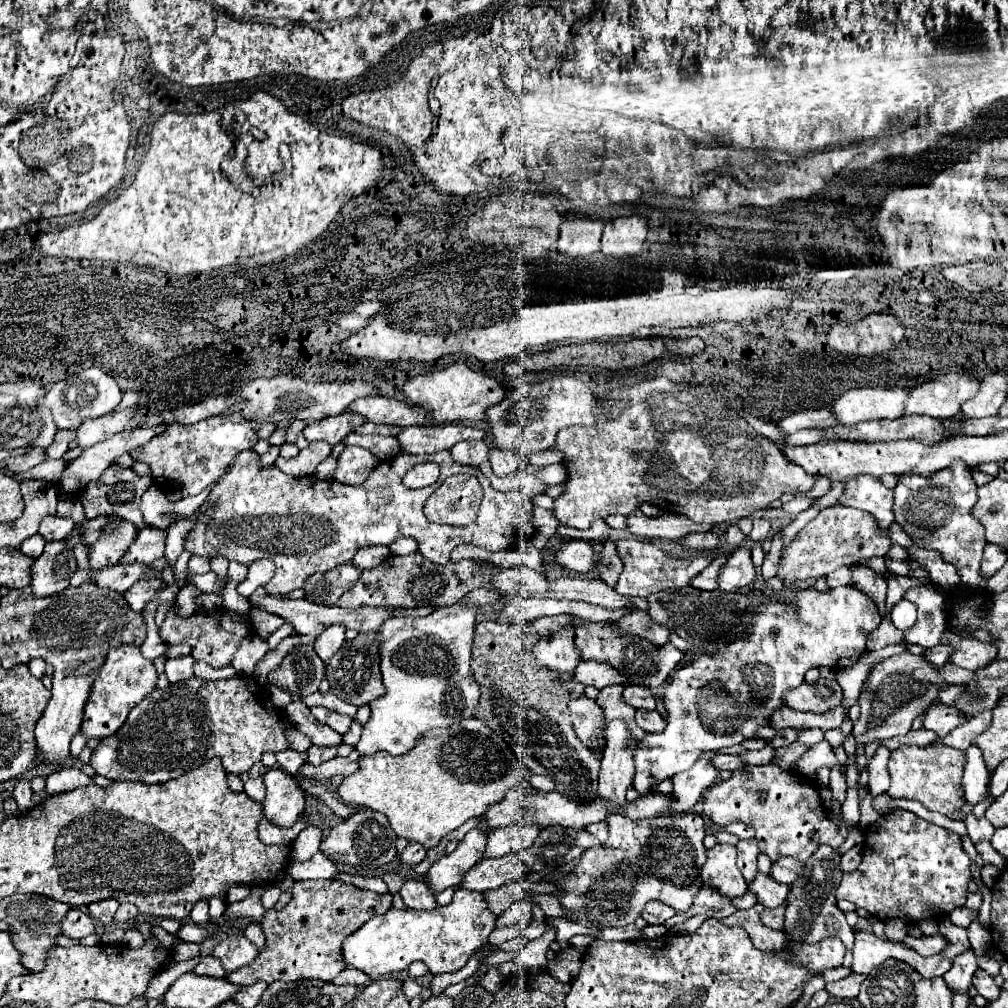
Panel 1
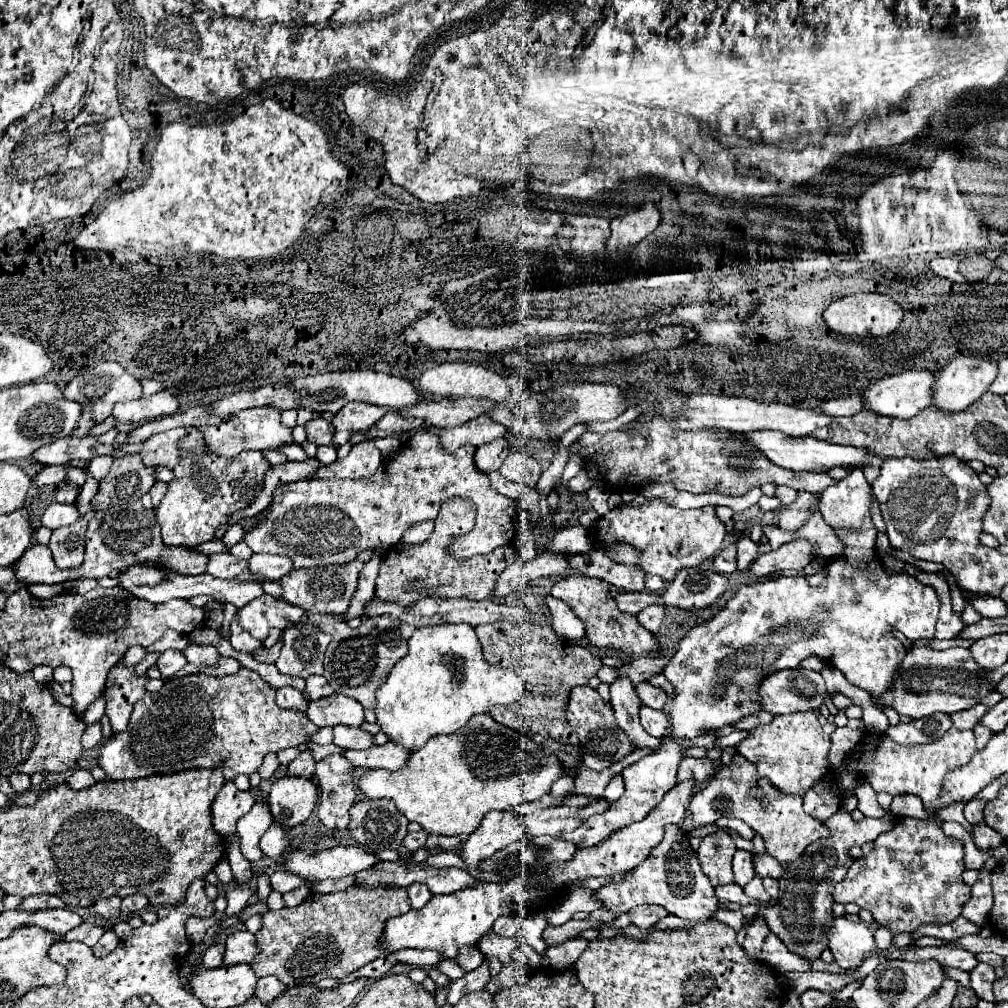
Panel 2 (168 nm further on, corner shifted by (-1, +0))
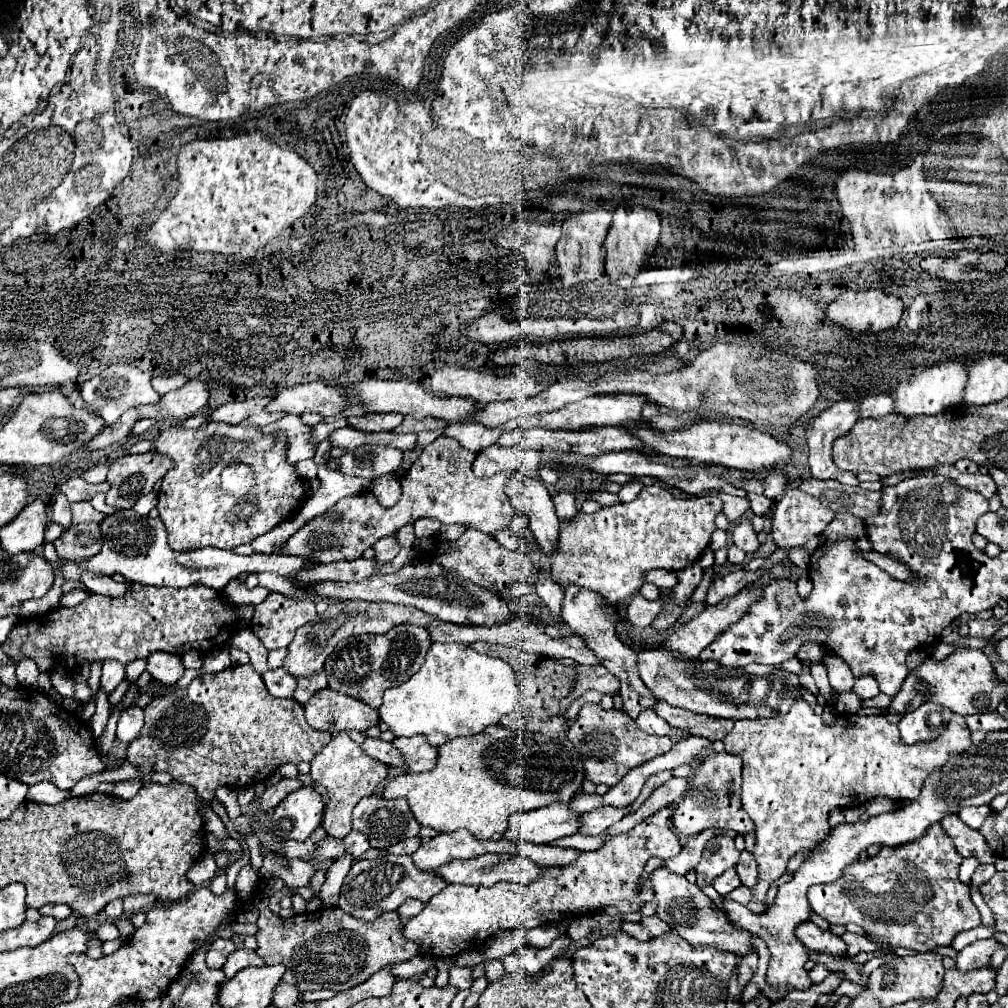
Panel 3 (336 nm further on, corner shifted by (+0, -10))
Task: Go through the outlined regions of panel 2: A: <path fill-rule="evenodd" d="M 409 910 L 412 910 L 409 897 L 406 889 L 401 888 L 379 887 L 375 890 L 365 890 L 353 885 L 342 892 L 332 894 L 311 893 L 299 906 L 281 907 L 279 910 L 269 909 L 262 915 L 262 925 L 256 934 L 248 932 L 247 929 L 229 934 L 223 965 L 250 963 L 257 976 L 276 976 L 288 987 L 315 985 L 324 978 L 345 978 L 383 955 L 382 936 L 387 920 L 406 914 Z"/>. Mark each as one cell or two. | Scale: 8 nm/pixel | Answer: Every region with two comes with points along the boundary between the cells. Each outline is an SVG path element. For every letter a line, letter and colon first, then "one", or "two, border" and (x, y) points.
A: two, border (255, 934), (259, 950), (250, 963)

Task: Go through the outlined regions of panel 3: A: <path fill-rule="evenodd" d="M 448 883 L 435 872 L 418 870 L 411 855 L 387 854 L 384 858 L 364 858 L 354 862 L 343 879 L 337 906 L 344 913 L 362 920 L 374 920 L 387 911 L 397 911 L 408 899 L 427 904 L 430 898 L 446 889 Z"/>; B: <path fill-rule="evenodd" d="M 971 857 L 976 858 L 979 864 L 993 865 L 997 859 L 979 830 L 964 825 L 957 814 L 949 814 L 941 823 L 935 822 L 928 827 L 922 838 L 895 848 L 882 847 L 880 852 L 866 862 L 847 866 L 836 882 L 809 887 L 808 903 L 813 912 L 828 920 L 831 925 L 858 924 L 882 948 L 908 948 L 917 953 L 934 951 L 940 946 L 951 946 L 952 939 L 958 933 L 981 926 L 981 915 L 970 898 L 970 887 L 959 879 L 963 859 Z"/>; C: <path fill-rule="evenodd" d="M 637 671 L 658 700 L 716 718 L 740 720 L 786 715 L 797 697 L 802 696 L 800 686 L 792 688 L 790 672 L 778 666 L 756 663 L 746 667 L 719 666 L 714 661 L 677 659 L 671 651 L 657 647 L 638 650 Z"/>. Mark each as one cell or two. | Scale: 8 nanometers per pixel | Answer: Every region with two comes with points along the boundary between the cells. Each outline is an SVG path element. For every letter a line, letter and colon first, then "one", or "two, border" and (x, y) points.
A: one
B: two, border (941, 823), (940, 825), (952, 839), (952, 844), (962, 859)
C: one

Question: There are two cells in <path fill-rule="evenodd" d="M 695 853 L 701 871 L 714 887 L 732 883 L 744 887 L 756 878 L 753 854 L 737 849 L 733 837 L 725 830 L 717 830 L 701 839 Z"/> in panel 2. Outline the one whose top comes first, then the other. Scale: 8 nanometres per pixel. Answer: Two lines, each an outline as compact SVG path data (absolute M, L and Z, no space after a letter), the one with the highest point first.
M717 830L701 839L696 858L714 887L734 883L732 860L736 850L733 837L725 830Z
M736 850L732 860L734 884L746 886L751 879L756 878L753 870L753 854L745 850Z

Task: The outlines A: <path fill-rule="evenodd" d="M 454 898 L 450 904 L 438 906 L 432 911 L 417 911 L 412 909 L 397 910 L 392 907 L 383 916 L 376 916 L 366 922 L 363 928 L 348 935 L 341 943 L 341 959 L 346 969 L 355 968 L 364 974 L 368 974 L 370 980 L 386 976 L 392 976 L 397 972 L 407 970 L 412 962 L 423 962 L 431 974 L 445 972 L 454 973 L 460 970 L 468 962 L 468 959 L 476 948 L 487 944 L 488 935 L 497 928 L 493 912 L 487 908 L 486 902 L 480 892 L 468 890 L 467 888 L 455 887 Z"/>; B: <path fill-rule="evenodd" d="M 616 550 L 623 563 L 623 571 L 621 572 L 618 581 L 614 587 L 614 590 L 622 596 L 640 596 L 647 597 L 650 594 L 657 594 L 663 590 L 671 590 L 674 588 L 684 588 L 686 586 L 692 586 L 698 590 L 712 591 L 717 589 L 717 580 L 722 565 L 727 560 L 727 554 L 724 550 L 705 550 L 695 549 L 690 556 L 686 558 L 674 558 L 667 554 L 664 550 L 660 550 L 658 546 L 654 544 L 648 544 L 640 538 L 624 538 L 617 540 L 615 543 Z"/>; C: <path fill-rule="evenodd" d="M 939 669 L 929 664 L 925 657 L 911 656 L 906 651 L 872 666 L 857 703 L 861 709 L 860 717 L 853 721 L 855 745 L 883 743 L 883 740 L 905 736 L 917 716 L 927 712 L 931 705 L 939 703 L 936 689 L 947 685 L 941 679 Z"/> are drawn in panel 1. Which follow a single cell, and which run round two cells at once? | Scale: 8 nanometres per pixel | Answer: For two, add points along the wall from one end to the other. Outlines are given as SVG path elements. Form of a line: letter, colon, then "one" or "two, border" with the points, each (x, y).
A: one
B: two, border (725, 553), (719, 554), (689, 582), (689, 585)
C: one

